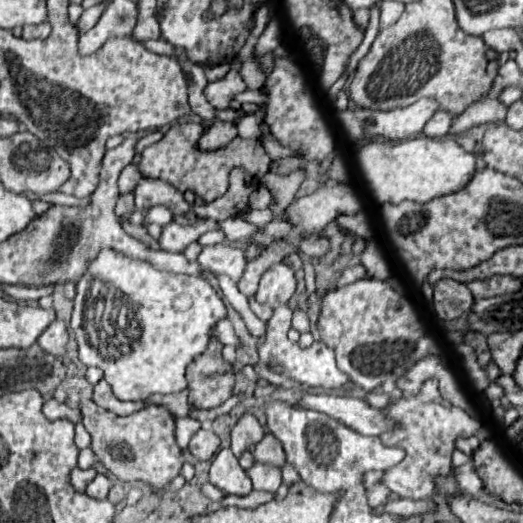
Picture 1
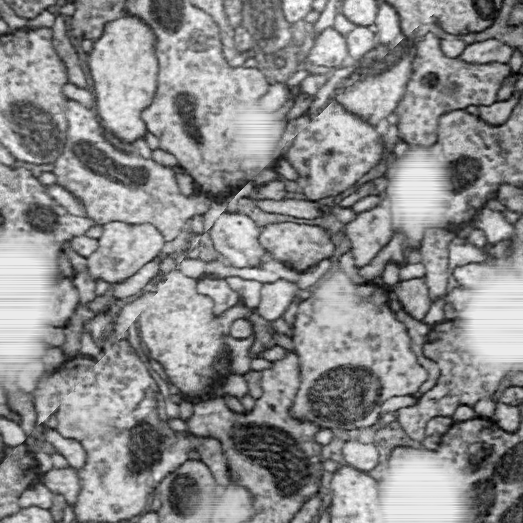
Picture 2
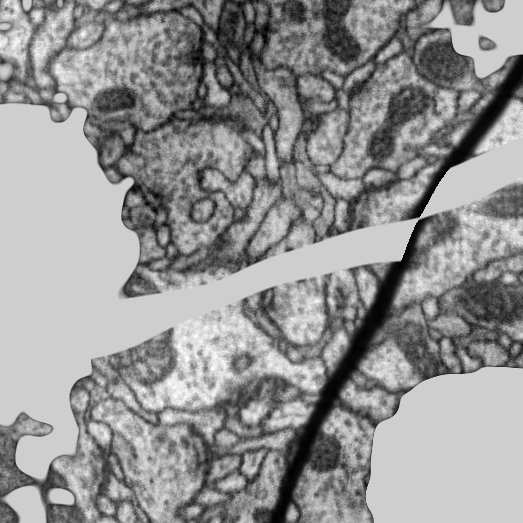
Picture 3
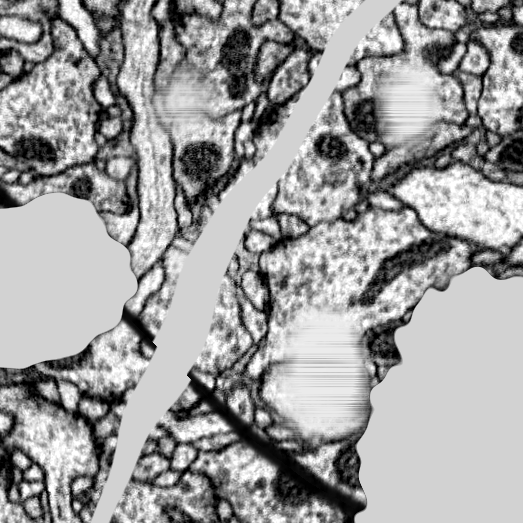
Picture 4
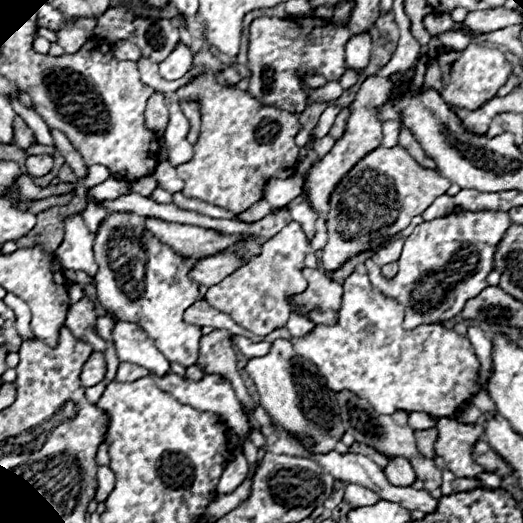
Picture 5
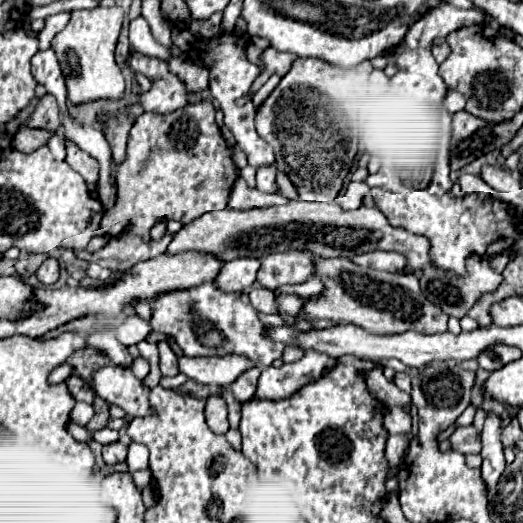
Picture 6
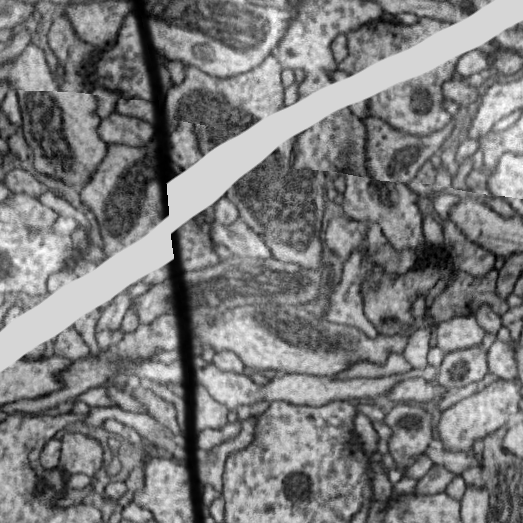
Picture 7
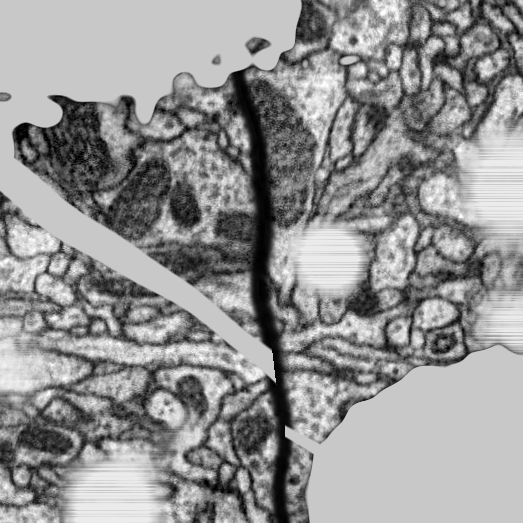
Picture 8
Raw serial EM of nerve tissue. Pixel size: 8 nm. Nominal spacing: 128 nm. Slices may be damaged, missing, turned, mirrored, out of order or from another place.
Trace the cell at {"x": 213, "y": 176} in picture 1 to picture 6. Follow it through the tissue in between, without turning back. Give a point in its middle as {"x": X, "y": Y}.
{"x": 178, "y": 165}

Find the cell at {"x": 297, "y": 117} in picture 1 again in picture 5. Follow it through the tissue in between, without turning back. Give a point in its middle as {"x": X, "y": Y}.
{"x": 388, "y": 254}

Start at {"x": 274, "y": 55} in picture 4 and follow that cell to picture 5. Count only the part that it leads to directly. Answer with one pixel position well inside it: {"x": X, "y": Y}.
{"x": 488, "y": 165}

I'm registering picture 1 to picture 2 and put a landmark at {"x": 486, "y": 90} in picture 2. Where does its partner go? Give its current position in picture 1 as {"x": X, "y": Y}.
{"x": 408, "y": 485}

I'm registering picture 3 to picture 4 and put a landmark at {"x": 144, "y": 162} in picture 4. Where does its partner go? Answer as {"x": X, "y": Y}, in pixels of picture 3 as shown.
{"x": 245, "y": 116}

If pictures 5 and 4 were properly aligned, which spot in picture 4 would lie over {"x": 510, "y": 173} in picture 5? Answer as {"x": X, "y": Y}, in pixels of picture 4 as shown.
{"x": 289, "y": 47}

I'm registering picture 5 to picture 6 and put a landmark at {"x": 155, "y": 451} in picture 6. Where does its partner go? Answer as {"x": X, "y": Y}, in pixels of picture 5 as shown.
{"x": 22, "y": 365}

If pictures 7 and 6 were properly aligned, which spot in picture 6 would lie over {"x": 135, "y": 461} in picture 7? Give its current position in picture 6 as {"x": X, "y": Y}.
{"x": 128, "y": 392}

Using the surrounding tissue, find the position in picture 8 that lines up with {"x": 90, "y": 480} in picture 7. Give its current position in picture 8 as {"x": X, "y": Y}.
{"x": 55, "y": 470}

